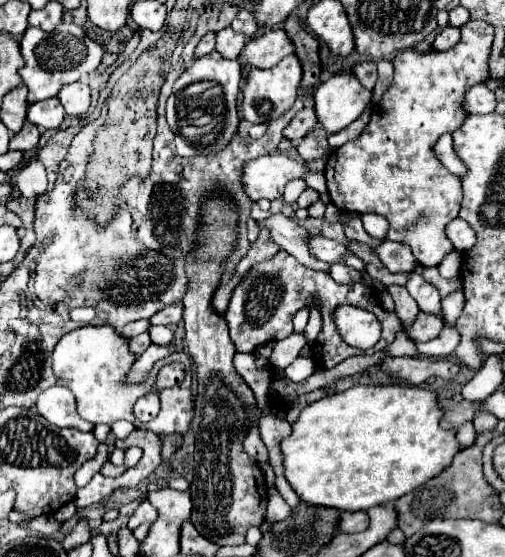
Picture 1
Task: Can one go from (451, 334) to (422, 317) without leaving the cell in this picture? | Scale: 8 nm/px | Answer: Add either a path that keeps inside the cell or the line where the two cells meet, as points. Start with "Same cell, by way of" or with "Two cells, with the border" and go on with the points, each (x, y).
Two cells, with the border (416, 344), (433, 341), (433, 339), (439, 338), (446, 324)

